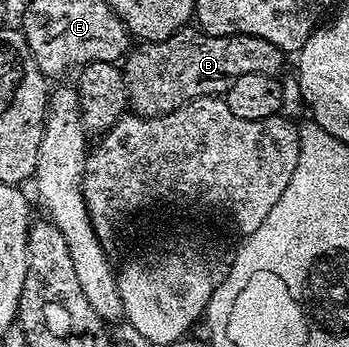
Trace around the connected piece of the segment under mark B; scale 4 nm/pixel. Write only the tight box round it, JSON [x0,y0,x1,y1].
[122,29,285,117]

